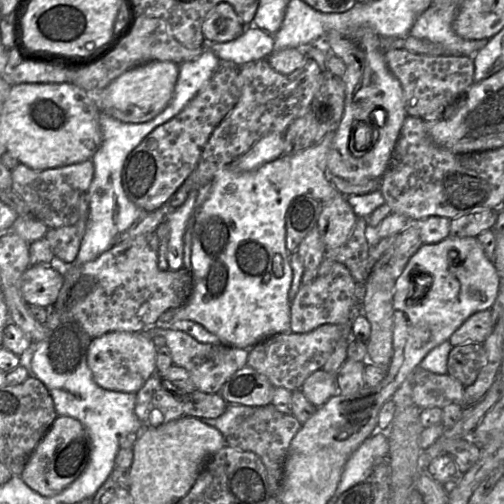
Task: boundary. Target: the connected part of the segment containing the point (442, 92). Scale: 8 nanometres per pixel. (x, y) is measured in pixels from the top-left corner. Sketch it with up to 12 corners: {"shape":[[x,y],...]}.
{"shape":[[386,47],[407,115],[442,118],[475,82],[473,56]]}

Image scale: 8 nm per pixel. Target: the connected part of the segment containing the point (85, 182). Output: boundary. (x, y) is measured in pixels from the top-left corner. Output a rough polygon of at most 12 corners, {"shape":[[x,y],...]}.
{"shape":[[92,160],[33,170],[12,190],[49,229],[75,224]]}

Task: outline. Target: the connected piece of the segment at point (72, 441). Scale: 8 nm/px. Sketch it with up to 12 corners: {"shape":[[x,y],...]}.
{"shape":[[58,416],[20,477],[51,497],[80,476],[91,440]]}

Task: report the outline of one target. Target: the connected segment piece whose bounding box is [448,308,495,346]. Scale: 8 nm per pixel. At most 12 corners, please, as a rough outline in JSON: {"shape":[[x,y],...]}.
{"shape":[[490,308],[473,313],[453,332],[453,346],[483,343],[494,325]]}

